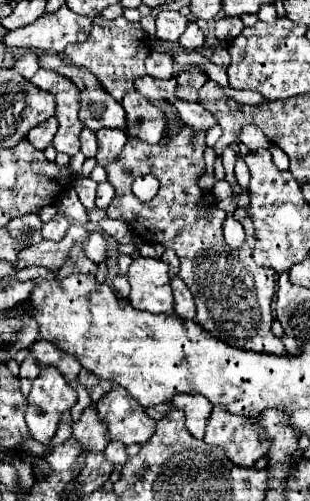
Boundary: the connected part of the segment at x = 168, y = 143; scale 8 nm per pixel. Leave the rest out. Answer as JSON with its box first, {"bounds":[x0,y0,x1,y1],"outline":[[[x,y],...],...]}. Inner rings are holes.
{"bounds":[105,125,285,355],"outline":[[[183,125],[183,129],[173,139],[167,137],[167,139],[163,139],[163,143],[157,143],[157,145],[147,145],[146,142],[139,139],[129,138],[123,151],[121,151],[121,155],[105,167],[105,171],[109,175],[109,183],[115,187],[115,199],[107,207],[107,215],[111,219],[123,219],[133,229],[133,233],[141,235],[145,241],[161,243],[165,247],[171,247],[177,253],[177,257],[181,261],[179,277],[185,281],[185,285],[195,295],[195,303],[197,303],[197,317],[195,319],[201,327],[205,327],[213,335],[221,337],[231,347],[275,353],[275,355],[283,353],[285,347],[283,347],[281,339],[271,333],[271,323],[273,323],[271,299],[275,293],[275,271],[271,271],[269,267],[259,267],[251,259],[251,249],[255,245],[255,229],[253,229],[253,221],[247,217],[245,209],[239,207],[233,213],[233,217],[245,227],[245,233],[247,233],[245,245],[241,249],[231,249],[225,243],[225,239],[221,235],[221,225],[223,225],[227,213],[215,205],[215,201],[213,201],[215,197],[211,191],[203,191],[197,185],[197,177],[205,171],[203,149],[205,149],[205,133],[195,133],[187,125]],[[147,173],[157,177],[161,187],[159,187],[159,193],[149,203],[141,203],[133,195],[131,183],[139,175],[147,175]]]}

